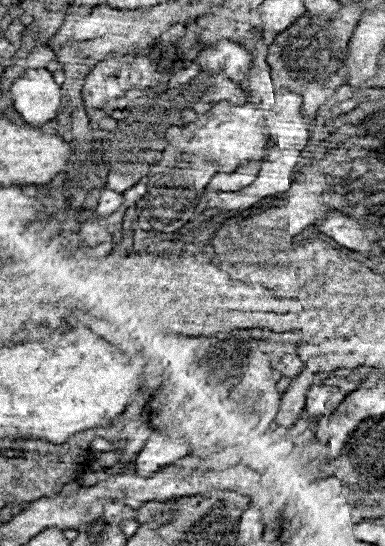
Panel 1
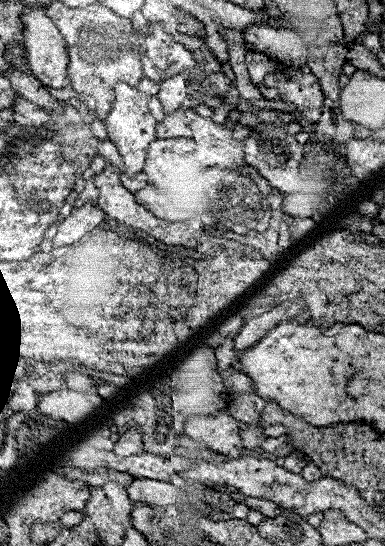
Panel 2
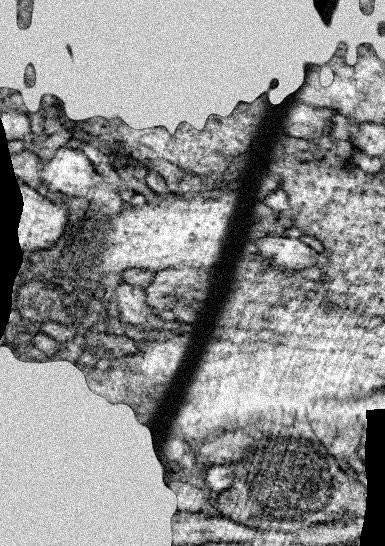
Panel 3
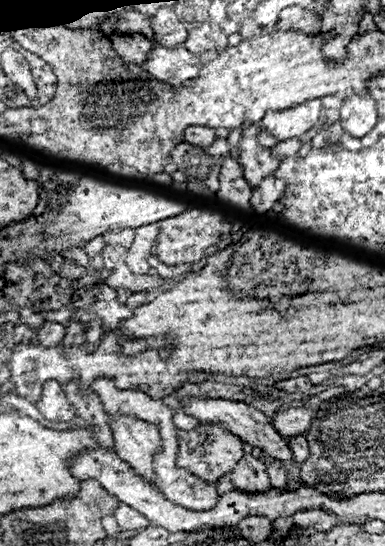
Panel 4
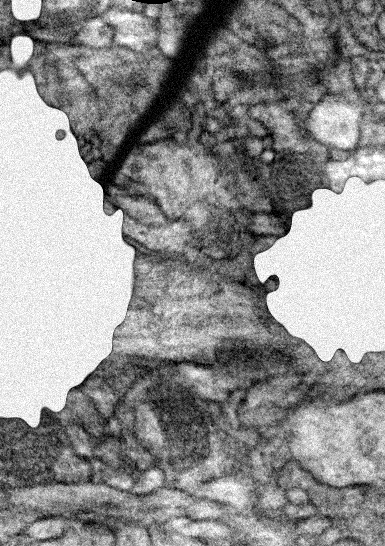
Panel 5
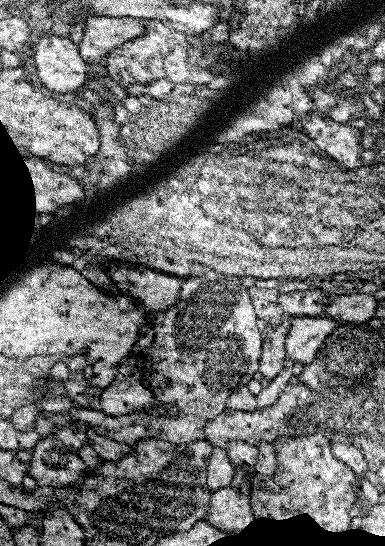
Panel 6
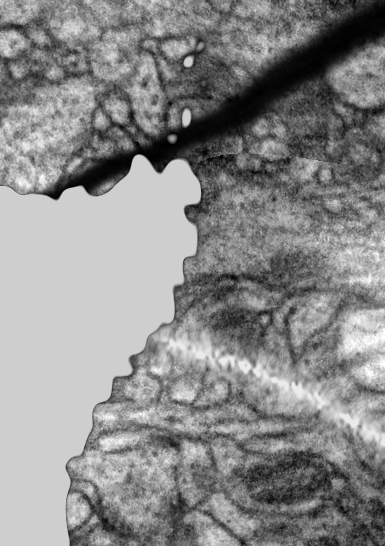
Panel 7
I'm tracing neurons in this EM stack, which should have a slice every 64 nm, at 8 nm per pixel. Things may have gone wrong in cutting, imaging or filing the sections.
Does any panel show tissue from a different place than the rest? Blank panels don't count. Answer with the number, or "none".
none

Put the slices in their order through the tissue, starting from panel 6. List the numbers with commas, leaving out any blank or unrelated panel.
6, 1, 2, 5, 7, 3, 4

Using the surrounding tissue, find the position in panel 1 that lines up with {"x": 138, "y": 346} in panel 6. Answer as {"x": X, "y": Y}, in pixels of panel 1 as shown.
{"x": 146, "y": 389}

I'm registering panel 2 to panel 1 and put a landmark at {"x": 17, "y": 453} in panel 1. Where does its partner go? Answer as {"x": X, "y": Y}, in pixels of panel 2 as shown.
{"x": 364, "y": 436}

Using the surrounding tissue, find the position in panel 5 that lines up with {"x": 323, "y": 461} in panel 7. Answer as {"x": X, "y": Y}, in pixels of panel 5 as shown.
{"x": 261, "y": 545}

